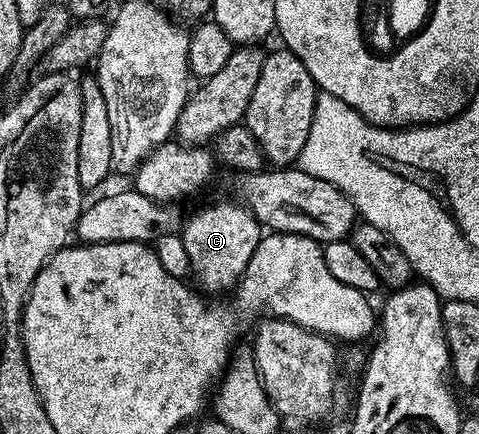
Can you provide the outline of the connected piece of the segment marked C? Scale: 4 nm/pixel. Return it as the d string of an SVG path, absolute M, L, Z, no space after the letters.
M230 200L205 206L190 218L188 215L179 233L192 277L197 277L196 285L206 295L221 296L241 281L251 256L255 256L255 248L261 243L263 227L248 208Z

